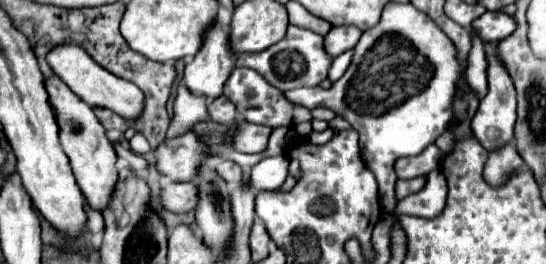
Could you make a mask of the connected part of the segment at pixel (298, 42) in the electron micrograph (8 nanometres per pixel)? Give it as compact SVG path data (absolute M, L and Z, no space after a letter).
M288 26L286 36L276 42L272 48L266 48L264 52L250 52L244 56L238 56L236 66L246 66L262 74L272 86L280 90L294 90L304 84L308 86L318 86L322 80L326 80L328 68L332 64L332 58L324 50L324 38L312 30L300 28L300 26Z

